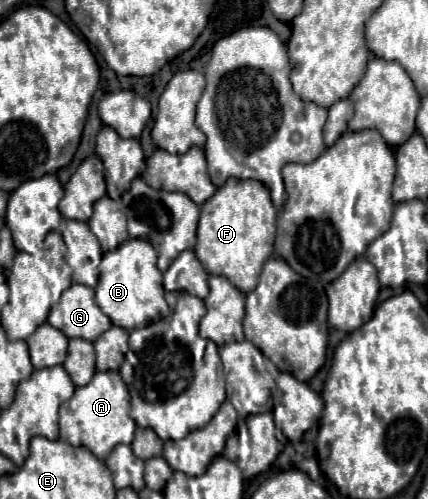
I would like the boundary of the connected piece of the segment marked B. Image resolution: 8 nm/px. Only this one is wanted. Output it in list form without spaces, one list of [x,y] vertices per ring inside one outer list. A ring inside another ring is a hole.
[[[126,240],[114,252],[106,252],[100,262],[100,280],[96,286],[96,302],[114,326],[128,332],[148,326],[154,320],[166,318],[170,308],[164,300],[162,272],[156,266],[156,250],[146,240]]]

